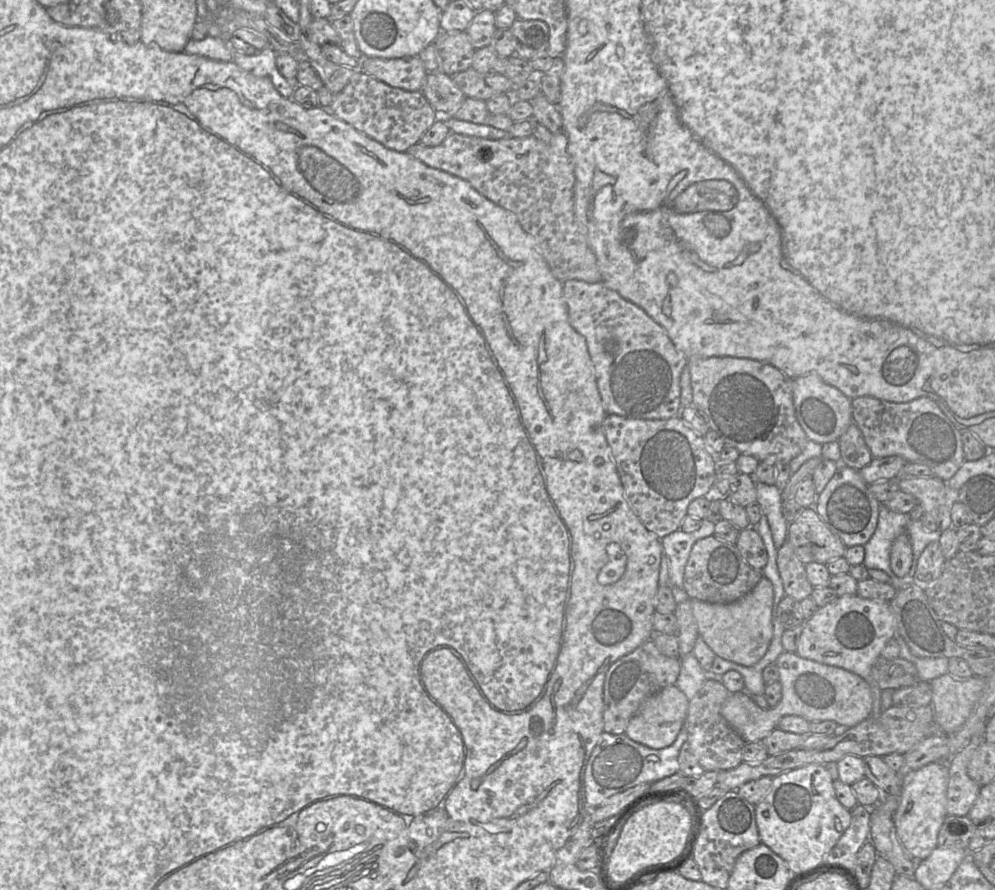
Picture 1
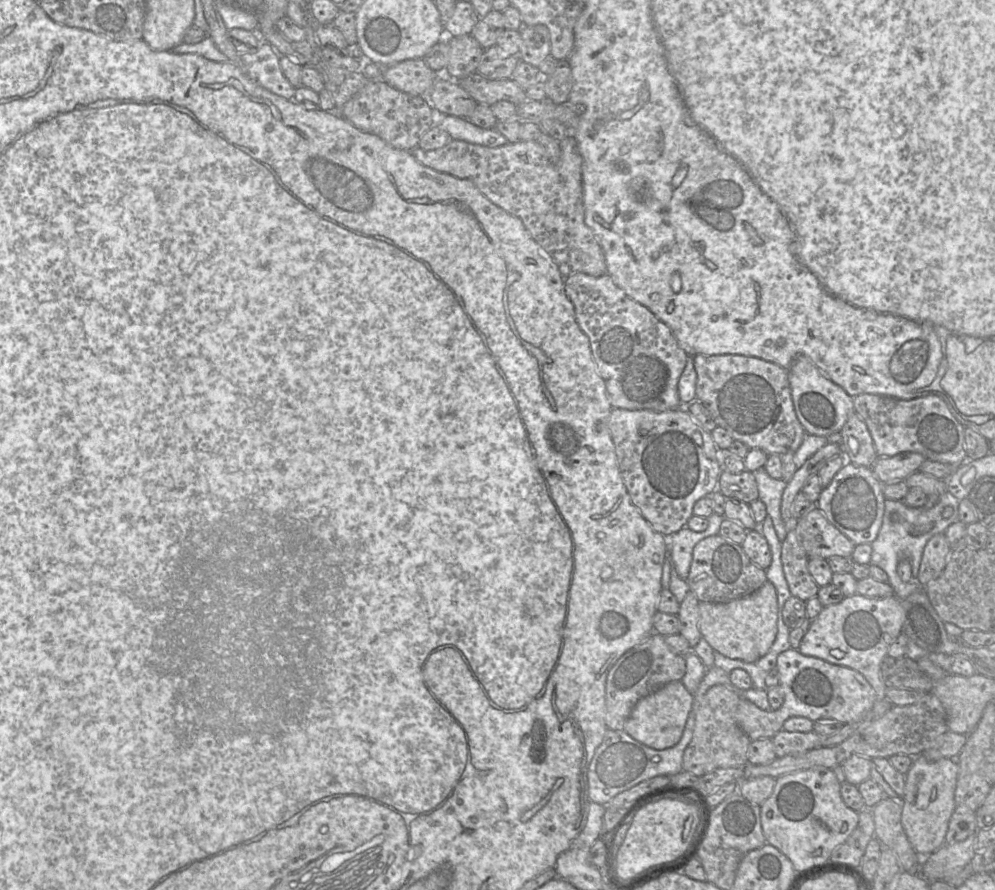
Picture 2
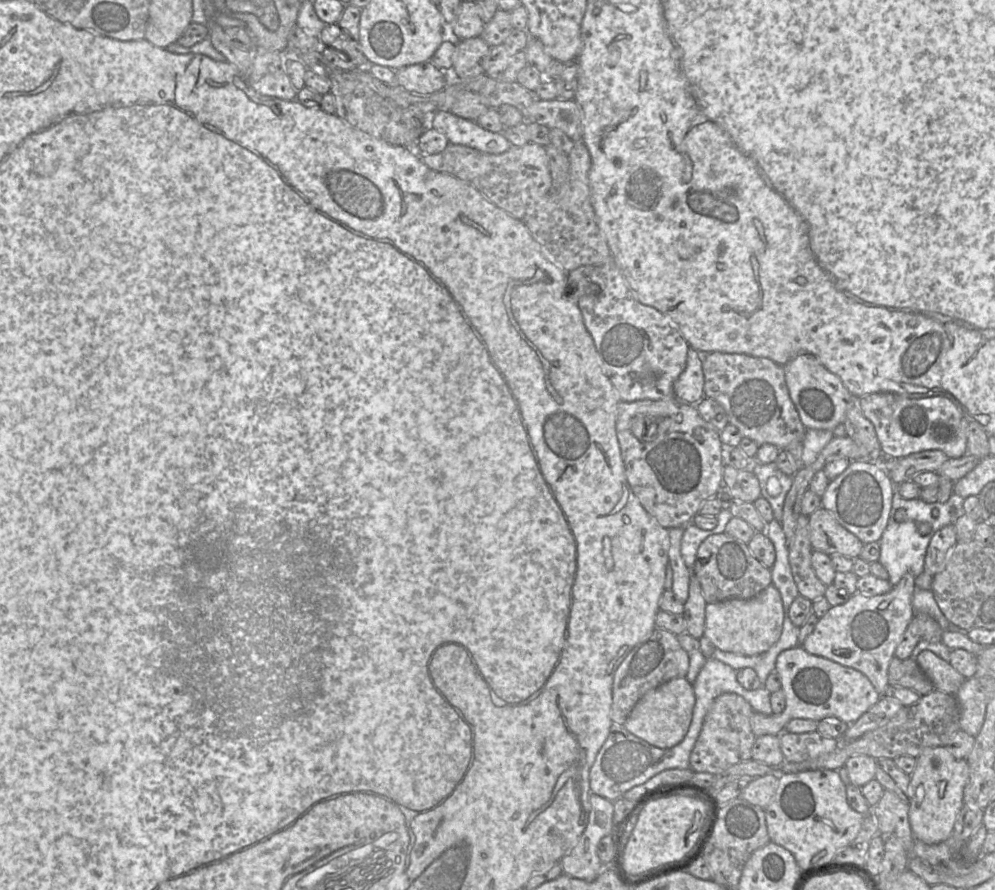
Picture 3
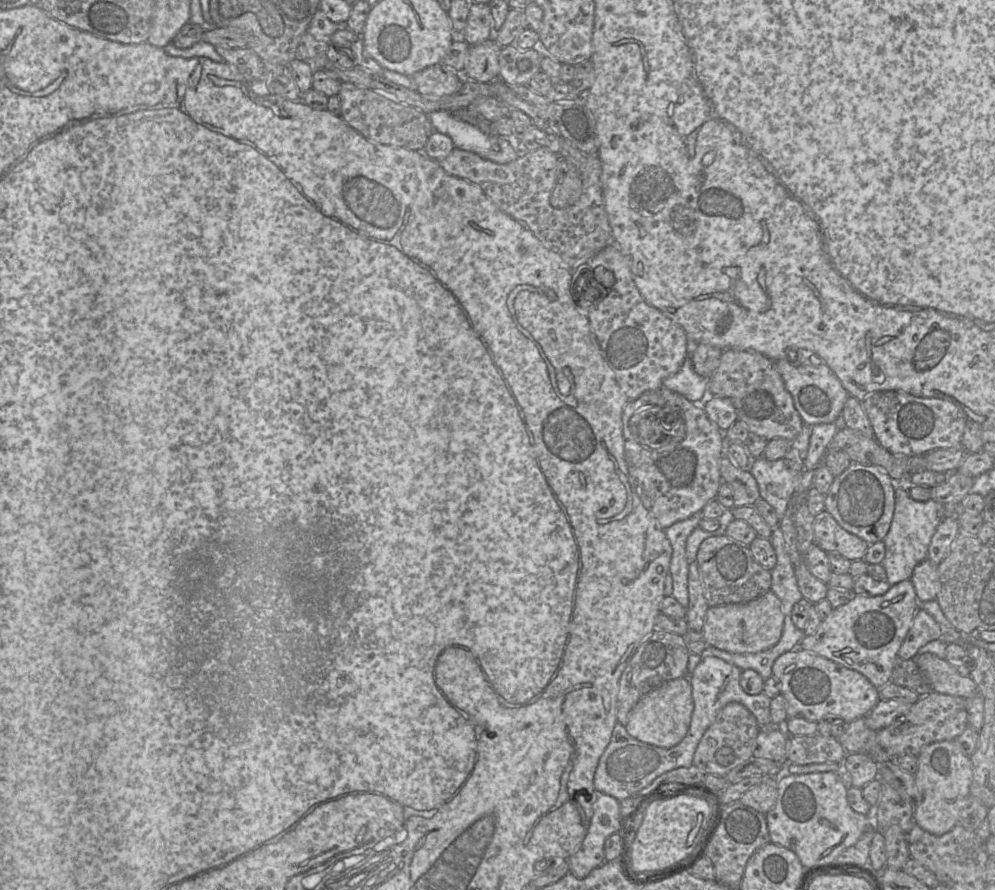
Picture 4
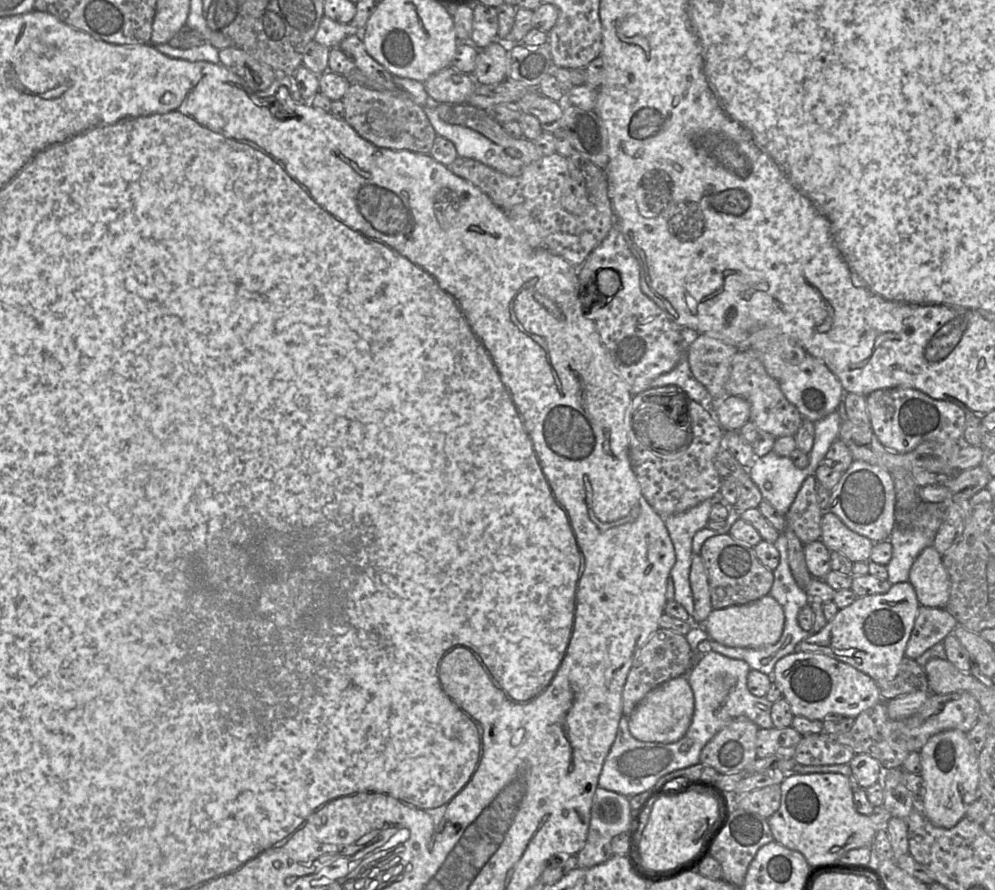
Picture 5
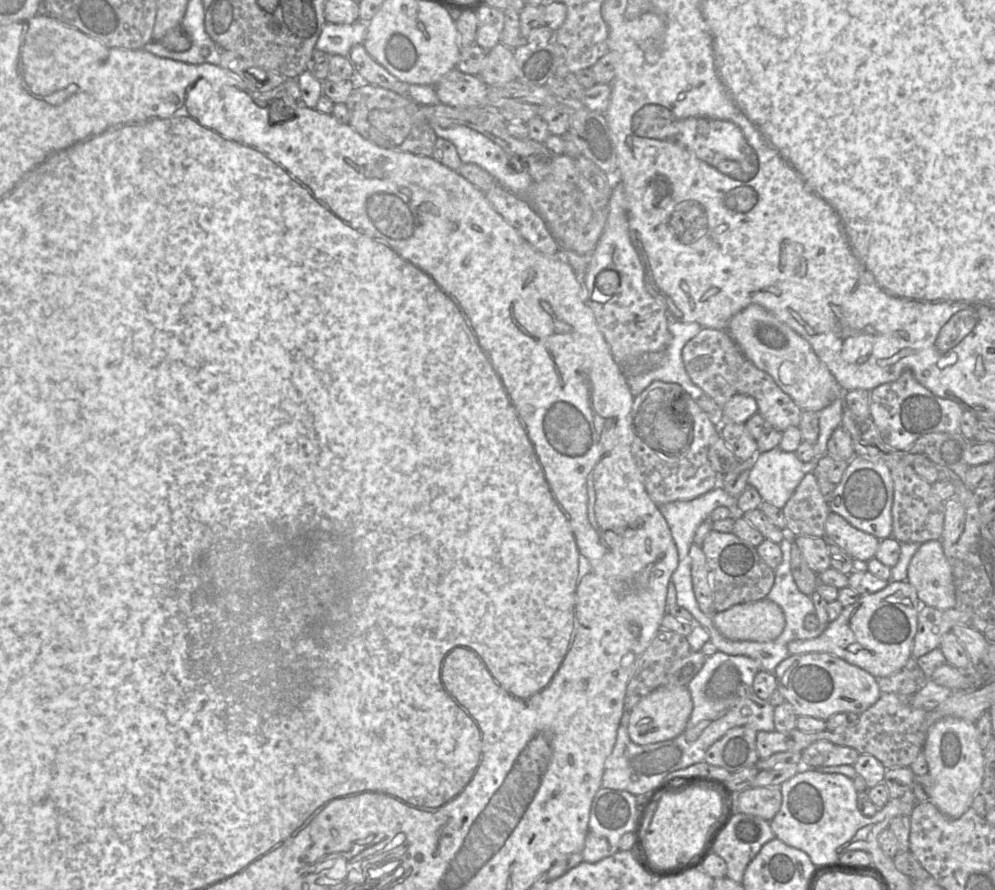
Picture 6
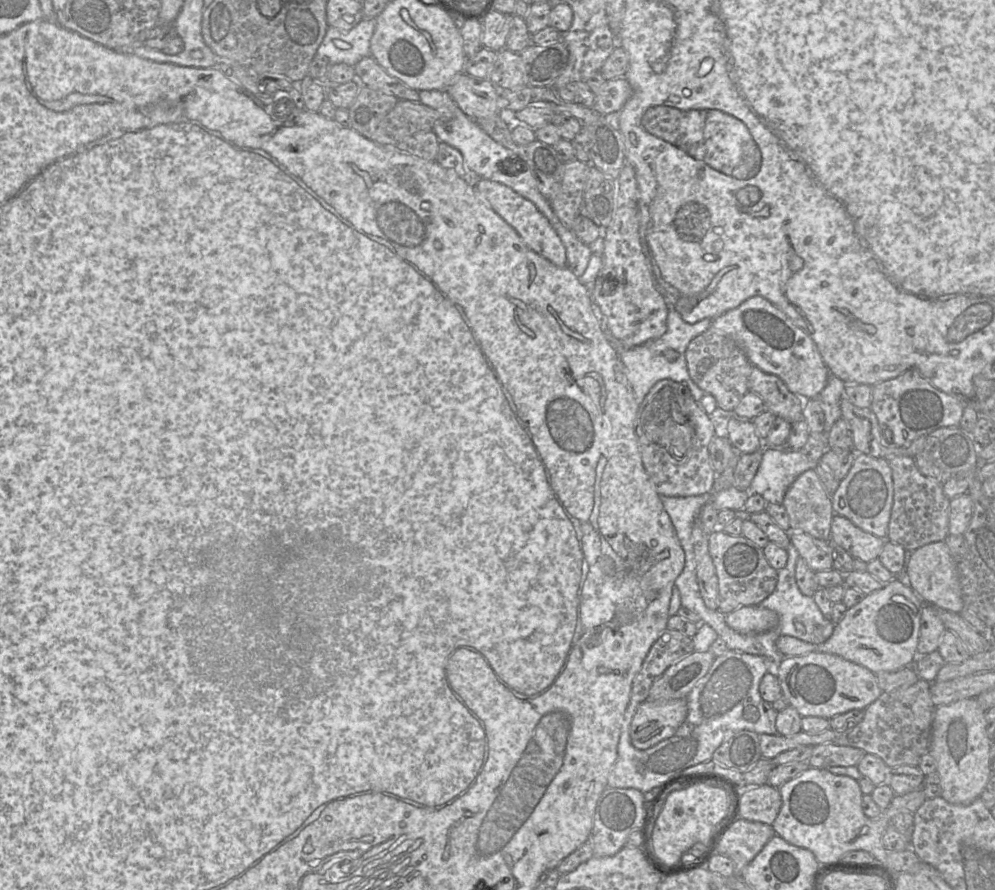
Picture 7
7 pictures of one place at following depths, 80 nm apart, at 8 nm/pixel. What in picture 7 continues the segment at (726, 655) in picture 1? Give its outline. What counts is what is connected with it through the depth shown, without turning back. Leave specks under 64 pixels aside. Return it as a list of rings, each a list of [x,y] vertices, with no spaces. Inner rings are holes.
[[[760,605],[743,606],[726,614],[726,623],[733,630],[746,633],[762,633],[776,628],[779,615]]]

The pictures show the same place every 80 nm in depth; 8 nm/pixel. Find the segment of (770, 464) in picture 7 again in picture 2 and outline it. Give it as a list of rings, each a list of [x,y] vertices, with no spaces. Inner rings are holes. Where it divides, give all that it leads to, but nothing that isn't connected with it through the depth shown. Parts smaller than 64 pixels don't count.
[[[759,468],[752,473],[758,486],[759,500],[765,504],[767,514],[773,522],[777,537],[783,542],[790,529],[790,526],[781,517],[782,495],[787,482],[782,479],[771,478],[764,468]]]

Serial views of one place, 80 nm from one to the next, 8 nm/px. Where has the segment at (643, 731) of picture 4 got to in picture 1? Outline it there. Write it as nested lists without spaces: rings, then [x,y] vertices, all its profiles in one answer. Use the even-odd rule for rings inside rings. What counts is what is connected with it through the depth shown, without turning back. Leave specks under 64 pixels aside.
[[[672,684],[648,697],[630,719],[625,734],[635,742],[652,749],[670,746],[679,734],[688,712],[689,699]]]

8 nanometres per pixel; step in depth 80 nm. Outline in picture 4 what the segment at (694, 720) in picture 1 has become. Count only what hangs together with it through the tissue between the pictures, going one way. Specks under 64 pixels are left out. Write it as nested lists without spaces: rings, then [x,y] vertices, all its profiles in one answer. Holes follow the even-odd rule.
[[[730,702],[717,714],[715,721],[703,734],[693,757],[693,764],[705,774],[726,776],[735,767],[753,757],[760,726],[755,716],[742,704]]]

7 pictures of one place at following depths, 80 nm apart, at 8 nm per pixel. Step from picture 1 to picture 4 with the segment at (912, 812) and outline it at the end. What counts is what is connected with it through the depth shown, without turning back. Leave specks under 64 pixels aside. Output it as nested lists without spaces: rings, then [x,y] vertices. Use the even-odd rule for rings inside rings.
[[[955,740],[931,743],[920,751],[918,771],[914,777],[916,785],[914,823],[936,836],[951,831],[959,822],[961,811],[970,796],[973,781],[970,757],[961,752]]]

